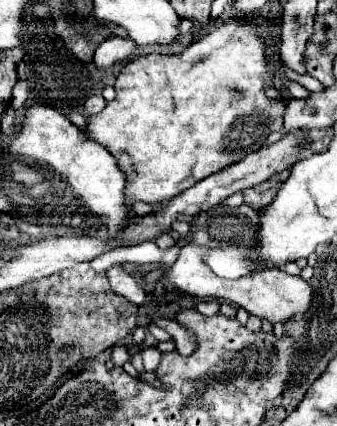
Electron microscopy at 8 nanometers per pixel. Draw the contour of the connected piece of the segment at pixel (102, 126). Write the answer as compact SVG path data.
M228 20L208 36L190 44L180 56L146 54L130 60L116 78L116 98L96 116L88 116L82 132L84 138L98 142L116 158L118 168L126 176L124 196L129 207L136 200L152 204L168 202L206 176L260 150L270 132L282 132L284 104L264 94L264 84L272 80L274 74L268 70L266 46L260 38L258 24Z

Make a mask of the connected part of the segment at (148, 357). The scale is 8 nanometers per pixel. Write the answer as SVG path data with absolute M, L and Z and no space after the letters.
M143 347L141 356L145 367L145 372L156 370L161 359L160 351L155 347Z

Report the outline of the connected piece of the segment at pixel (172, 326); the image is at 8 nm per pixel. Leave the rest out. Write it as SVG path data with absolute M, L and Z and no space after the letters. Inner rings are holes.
M154 318L154 324L158 324L160 328L164 328L166 332L170 332L174 336L176 342L176 352L182 356L192 356L198 348L196 336L192 332L188 332L186 328L182 328L178 322L174 320L166 320L166 318Z

